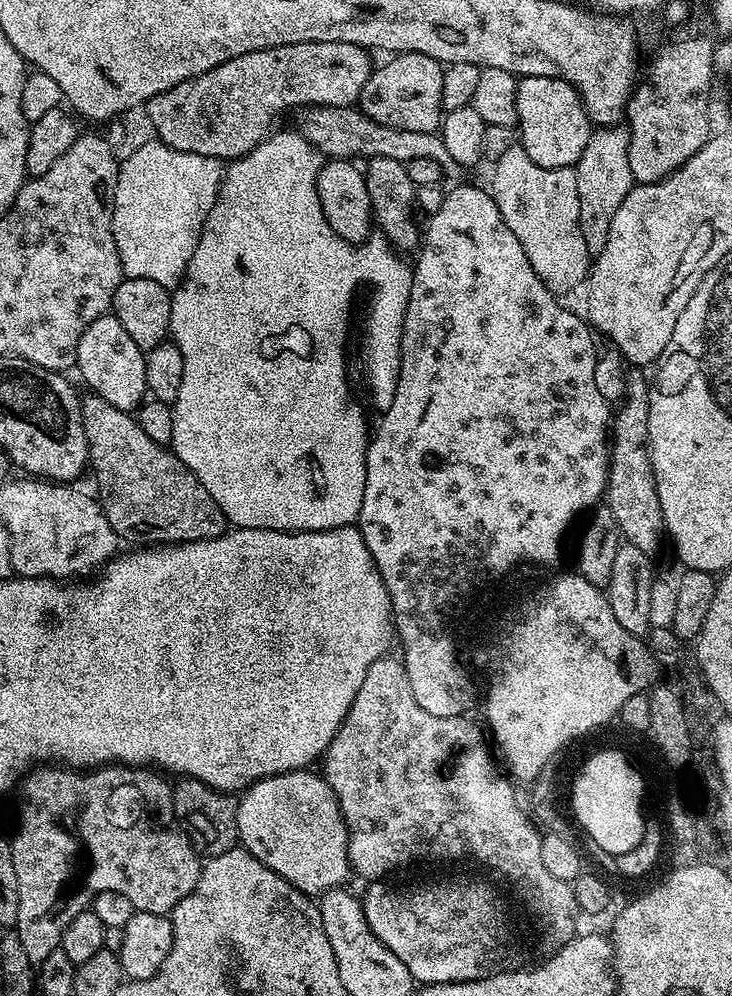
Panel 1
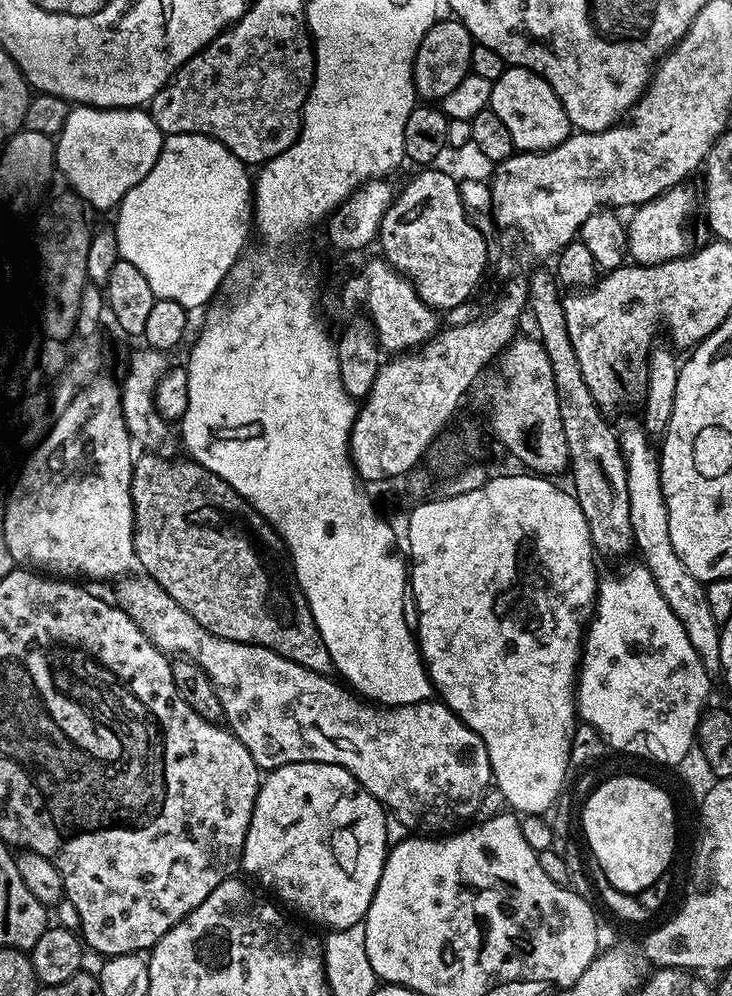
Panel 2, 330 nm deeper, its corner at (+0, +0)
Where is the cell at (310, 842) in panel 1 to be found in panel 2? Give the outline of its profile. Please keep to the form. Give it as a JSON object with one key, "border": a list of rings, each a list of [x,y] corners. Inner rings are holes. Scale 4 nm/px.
{"border":[[[303,760],[297,764],[283,764],[281,768],[273,768],[263,777],[260,792],[256,795],[256,805],[252,811],[252,821],[246,834],[244,843],[244,854],[242,857],[243,871],[250,875],[257,876],[268,888],[273,888],[282,899],[288,904],[293,904],[300,912],[305,912],[312,920],[325,924],[328,930],[337,930],[352,927],[361,923],[368,915],[368,907],[376,893],[378,882],[382,878],[384,862],[388,859],[390,843],[388,844],[388,820],[386,809],[379,800],[375,800],[352,775],[342,766],[323,764],[322,762],[310,762]]]}

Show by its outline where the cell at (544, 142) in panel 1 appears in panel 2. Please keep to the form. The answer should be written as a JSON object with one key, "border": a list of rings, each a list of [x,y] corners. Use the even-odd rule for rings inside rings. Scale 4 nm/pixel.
{"border":[[[505,67],[504,73],[493,83],[490,107],[502,118],[506,130],[510,130],[513,149],[520,152],[547,152],[570,135],[568,115],[562,102],[552,87],[530,68]]]}

